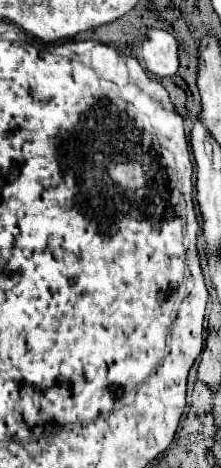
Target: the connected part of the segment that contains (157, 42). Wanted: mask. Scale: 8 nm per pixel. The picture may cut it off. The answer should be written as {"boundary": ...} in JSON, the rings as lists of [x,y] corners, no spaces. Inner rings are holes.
{"boundary":[[[149,29],[143,41],[145,67],[159,77],[173,77],[177,73],[177,41],[163,29]]]}

